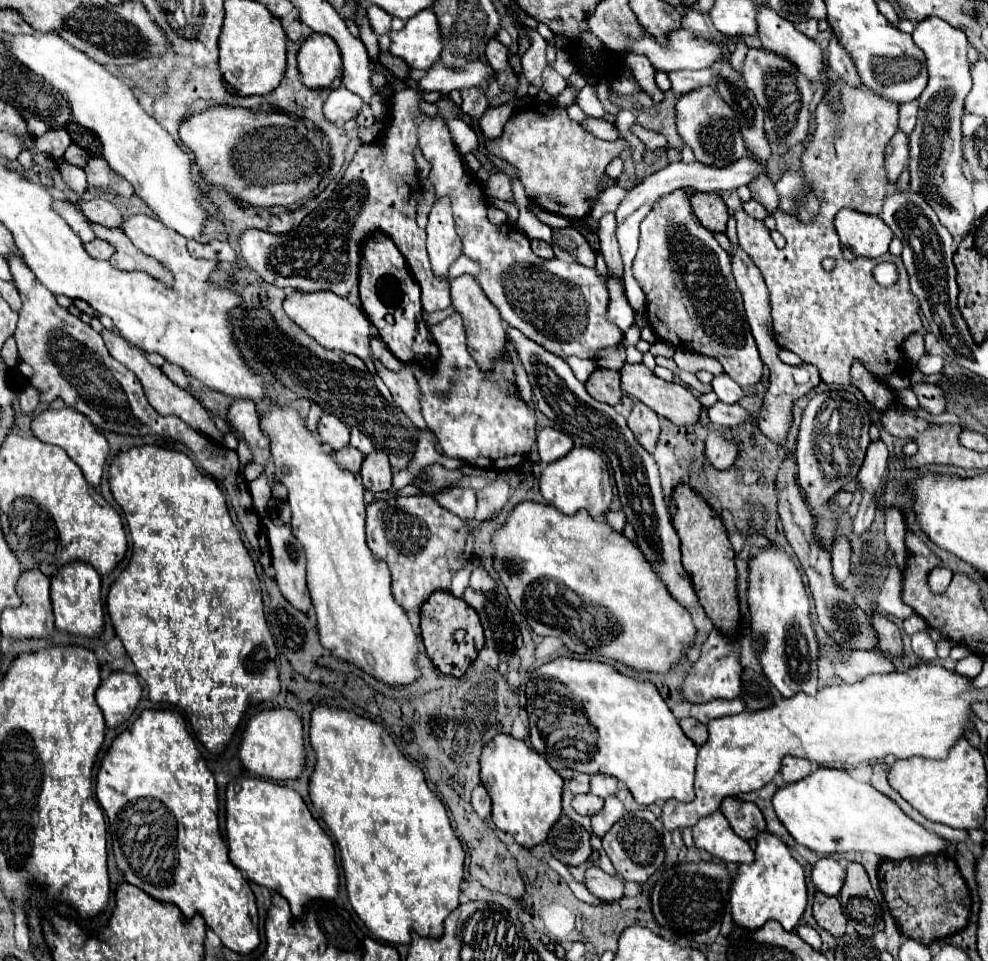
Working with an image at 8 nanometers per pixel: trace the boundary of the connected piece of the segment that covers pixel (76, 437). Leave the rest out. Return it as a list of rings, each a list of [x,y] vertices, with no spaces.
[[[64,407],[64,409],[58,409],[58,411],[48,409],[48,411],[42,411],[40,415],[36,415],[32,419],[32,433],[44,443],[62,447],[68,453],[68,457],[80,467],[80,471],[84,473],[86,481],[92,487],[100,485],[100,479],[102,479],[102,473],[104,473],[104,463],[108,459],[110,447],[108,447],[106,437],[96,431],[96,427],[88,421],[88,417],[80,415],[72,407]]]

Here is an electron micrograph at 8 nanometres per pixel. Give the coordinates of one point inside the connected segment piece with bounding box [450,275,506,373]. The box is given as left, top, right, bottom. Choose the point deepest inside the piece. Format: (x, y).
(486, 337)

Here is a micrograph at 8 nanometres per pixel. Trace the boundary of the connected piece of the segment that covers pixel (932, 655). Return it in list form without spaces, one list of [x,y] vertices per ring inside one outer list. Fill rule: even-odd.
[[[928,629],[916,631],[912,635],[912,649],[922,659],[936,659],[936,643],[930,639]]]

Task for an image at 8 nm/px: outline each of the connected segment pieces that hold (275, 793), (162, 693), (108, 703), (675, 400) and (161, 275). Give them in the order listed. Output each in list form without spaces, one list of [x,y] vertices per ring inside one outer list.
[[[244,777],[242,781],[230,783],[230,787],[226,789],[226,831],[232,865],[240,869],[252,883],[284,897],[290,903],[292,915],[300,917],[308,901],[336,901],[338,869],[332,839],[324,833],[324,829],[308,811],[304,799],[294,789],[252,777]]]
[[[154,445],[134,447],[128,453],[120,453],[110,465],[110,489],[112,489],[112,495],[114,495],[116,503],[122,507],[122,511],[126,515],[130,537],[132,537],[132,543],[134,543],[132,545],[132,561],[120,573],[120,577],[116,579],[116,583],[112,585],[112,589],[108,593],[108,613],[110,613],[112,625],[116,629],[116,635],[124,643],[124,649],[126,649],[128,657],[132,659],[138,675],[148,685],[150,701],[152,703],[172,703],[172,705],[180,707],[188,715],[192,731],[202,741],[202,745],[210,753],[220,753],[232,741],[246,709],[254,707],[262,701],[272,701],[280,693],[278,667],[276,667],[278,651],[276,651],[274,639],[272,639],[272,635],[268,631],[268,625],[266,625],[266,619],[264,619],[260,581],[258,581],[256,571],[254,571],[254,561],[252,561],[248,549],[244,547],[238,529],[234,527],[234,523],[230,519],[230,513],[228,513],[226,499],[224,499],[222,491],[218,489],[218,485],[210,477],[202,475],[196,469],[196,465],[184,453],[154,447]]]
[[[110,673],[96,691],[98,707],[106,719],[106,727],[114,729],[130,719],[142,697],[142,685],[138,677],[128,673]]]
[[[642,363],[636,365],[624,365],[622,371],[622,389],[630,395],[636,397],[638,401],[642,401],[644,405],[648,405],[652,411],[656,411],[660,417],[666,417],[668,421],[672,421],[674,425],[698,425],[700,423],[700,413],[702,413],[702,403],[698,401],[698,397],[692,395],[690,389],[686,389],[684,385],[678,383],[668,383],[658,379],[652,369],[648,369]]]
[[[92,225],[92,227],[94,227],[94,233],[98,239],[104,239],[116,247],[116,253],[112,257],[112,265],[116,269],[144,271],[144,273],[150,273],[152,277],[156,277],[158,281],[164,281],[166,285],[172,283],[172,273],[168,273],[168,269],[164,269],[164,265],[160,265],[160,261],[156,261],[154,257],[148,257],[142,251],[138,251],[132,245],[132,241],[124,235],[122,229],[108,229],[102,225]]]

